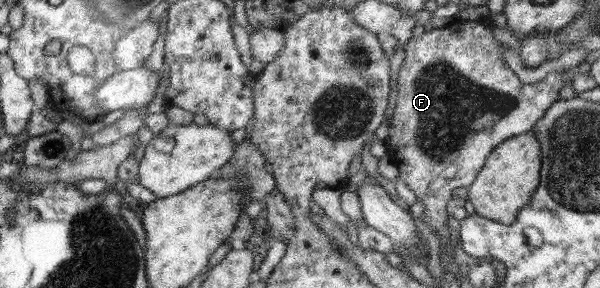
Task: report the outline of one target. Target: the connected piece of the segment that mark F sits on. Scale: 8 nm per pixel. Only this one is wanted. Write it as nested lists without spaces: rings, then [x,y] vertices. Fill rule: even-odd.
[[[485,20],[463,21],[452,28],[444,23],[429,32],[420,31],[419,36],[414,36],[403,46],[405,59],[396,80],[398,99],[392,117],[388,118],[387,155],[393,159],[406,186],[414,191],[423,205],[420,219],[437,234],[440,246],[451,246],[448,227],[454,222],[447,214],[447,205],[453,197],[452,191],[470,187],[482,171],[485,160],[502,142],[530,132],[546,110],[561,99],[564,76],[572,79],[573,74],[578,73],[577,69],[564,69],[548,73],[534,84],[522,82],[502,60],[503,46],[495,39],[492,29],[493,26]]]

